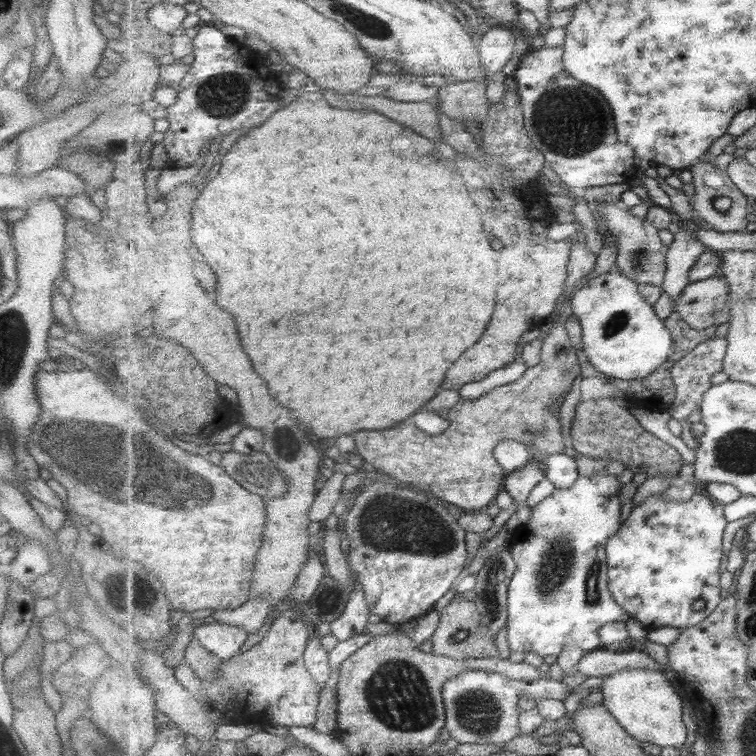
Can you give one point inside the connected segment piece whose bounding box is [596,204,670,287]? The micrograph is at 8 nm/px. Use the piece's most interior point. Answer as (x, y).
(641, 255)

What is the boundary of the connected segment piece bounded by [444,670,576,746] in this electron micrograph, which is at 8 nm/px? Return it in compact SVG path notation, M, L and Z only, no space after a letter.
M467 670L459 676L449 678L444 687L444 703L448 719L446 730L449 736L459 743L477 744L507 744L513 738L522 734L520 729L520 713L517 704L521 695L529 696L535 701L545 699L565 700L575 689L569 688L563 682L550 679L544 675L534 682L525 680L513 680L499 672L487 672L487 670Z

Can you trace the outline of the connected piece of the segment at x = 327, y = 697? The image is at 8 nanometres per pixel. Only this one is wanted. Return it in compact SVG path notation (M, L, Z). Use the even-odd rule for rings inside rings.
M340 669L333 671L326 686L322 689L320 706L318 708L318 719L313 729L323 734L331 734L335 728L339 728L339 702L338 683Z

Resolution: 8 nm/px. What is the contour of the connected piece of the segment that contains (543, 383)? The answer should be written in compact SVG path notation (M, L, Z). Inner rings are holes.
M573 240L573 250L571 260L569 261L569 278L565 283L565 292L560 300L565 300L561 317L557 317L555 325L551 328L549 337L543 342L541 362L533 368L528 368L527 372L513 384L502 384L495 387L492 391L481 390L481 398L469 400L461 398L459 402L449 410L448 420L451 427L447 433L441 436L430 436L422 432L412 421L403 422L394 428L383 431L359 431L354 435L359 455L365 464L381 474L390 476L393 479L403 483L409 483L419 487L423 492L435 494L447 503L451 503L459 508L479 512L485 510L486 506L495 502L497 495L503 490L507 474L499 465L494 457L494 450L503 440L517 440L525 444L527 448L535 449L533 460L537 464L545 466L546 456L550 454L564 453L567 450L565 446L565 436L563 425L561 425L560 414L553 415L550 408L556 400L567 396L572 390L577 379L583 374L583 366L580 363L581 352L573 346L567 332L567 320L573 315L573 305L571 299L565 299L565 296L573 294L583 286L583 280L593 274L595 264L597 264L597 255L587 246L587 242L578 242Z

